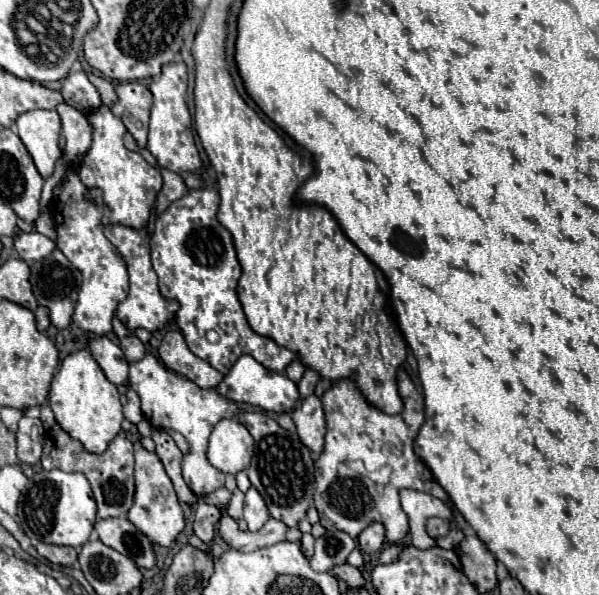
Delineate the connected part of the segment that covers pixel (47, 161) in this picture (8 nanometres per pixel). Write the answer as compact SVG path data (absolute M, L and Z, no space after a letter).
M34 109L26 111L16 119L18 135L40 171L42 177L50 177L54 173L56 161L62 157L58 147L60 137L60 117L56 111Z

